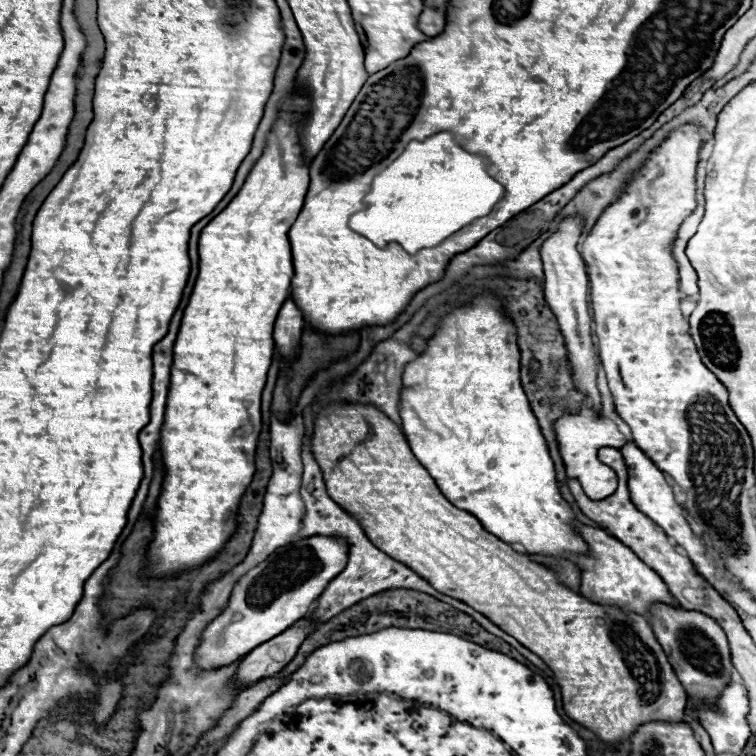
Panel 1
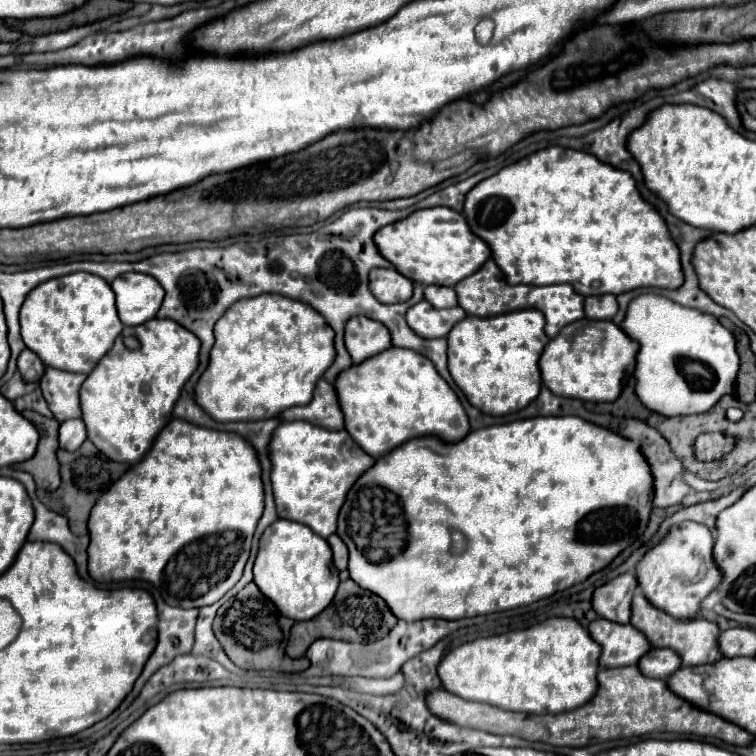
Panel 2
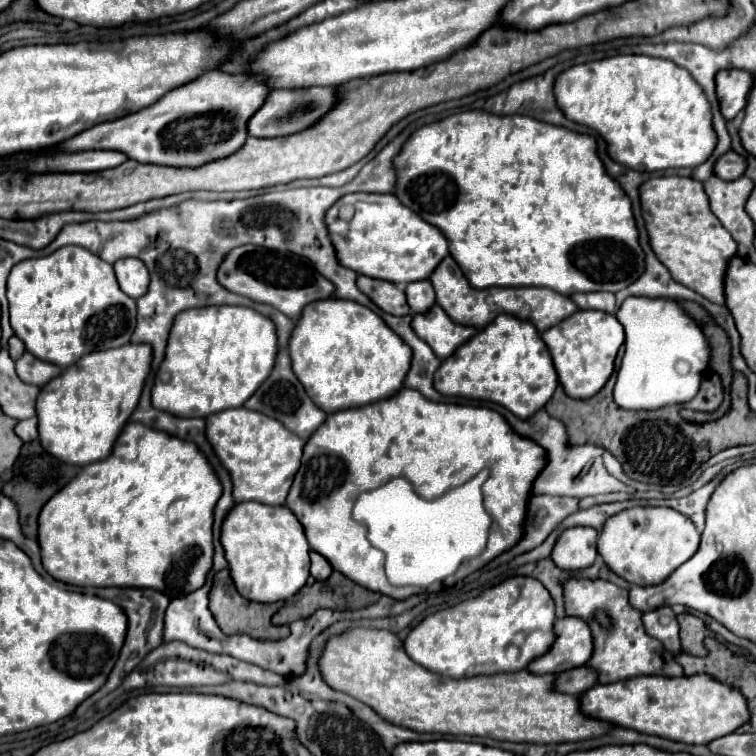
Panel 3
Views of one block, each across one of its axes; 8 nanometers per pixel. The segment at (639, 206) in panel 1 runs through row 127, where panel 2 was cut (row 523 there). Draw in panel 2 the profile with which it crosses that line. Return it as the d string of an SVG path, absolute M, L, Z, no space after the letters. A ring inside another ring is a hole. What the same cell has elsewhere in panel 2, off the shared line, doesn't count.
M684 522L684 526L676 526L676 530L670 530L670 534L658 546L648 550L636 566L638 584L648 602L672 618L696 618L702 600L716 590L722 580L722 572L714 560L714 542L714 534L706 526Z

